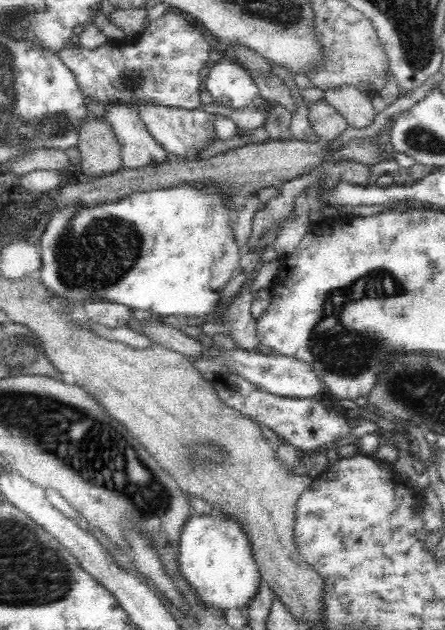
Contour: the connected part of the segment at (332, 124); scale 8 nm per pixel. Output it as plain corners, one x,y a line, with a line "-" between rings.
324,99
309,103
307,107
312,129
320,138
334,140
349,127
346,118

